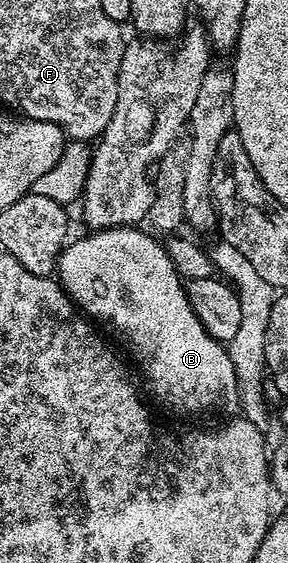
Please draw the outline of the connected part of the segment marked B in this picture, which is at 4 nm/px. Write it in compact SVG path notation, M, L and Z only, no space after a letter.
M139 226L105 228L92 231L87 234L91 236L83 236L80 240L72 239L59 255L59 283L92 321L104 320L105 323L112 324L131 343L152 394L165 407L172 408L175 412L207 412L222 404L234 405L239 398L239 387L226 347L212 338L205 326L201 326L197 314L193 314L185 281L177 274L173 262L169 262L166 247L160 241L158 244L150 231L147 233L143 230Z

